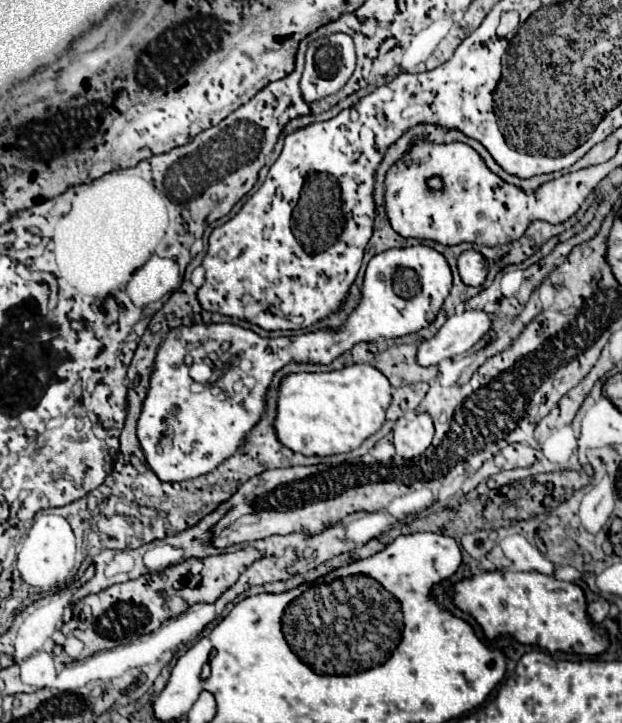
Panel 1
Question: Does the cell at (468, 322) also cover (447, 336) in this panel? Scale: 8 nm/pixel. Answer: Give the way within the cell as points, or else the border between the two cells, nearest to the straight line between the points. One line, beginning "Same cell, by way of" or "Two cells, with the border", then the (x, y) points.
Same cell, by way of (457, 325)

